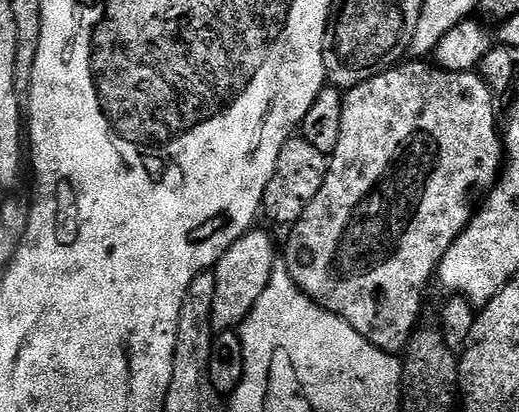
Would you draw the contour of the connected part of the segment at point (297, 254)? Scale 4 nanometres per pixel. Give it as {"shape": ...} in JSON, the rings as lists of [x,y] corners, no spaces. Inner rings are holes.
{"shape":[[[429,62],[405,63],[398,63],[344,93],[343,126],[339,126],[339,146],[335,146],[333,155],[328,157],[327,178],[323,186],[319,186],[319,194],[311,198],[311,206],[303,210],[303,218],[292,225],[290,232],[293,233],[289,236],[289,245],[286,246],[285,252],[283,248],[284,267],[288,268],[291,278],[302,292],[307,293],[319,307],[326,308],[328,312],[346,320],[360,336],[367,338],[367,342],[390,354],[401,354],[408,348],[409,339],[413,337],[419,324],[417,319],[421,316],[421,295],[424,294],[429,279],[434,279],[447,250],[470,222],[469,191],[478,188],[481,194],[488,193],[497,183],[497,177],[503,167],[503,136],[499,128],[497,132],[493,91],[485,85],[485,79],[476,71],[449,72],[446,68],[436,67]]]}

